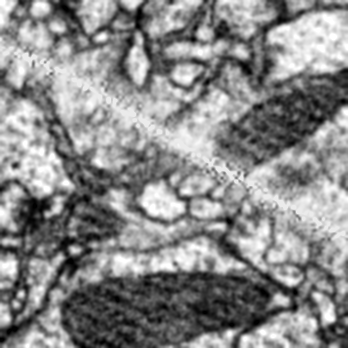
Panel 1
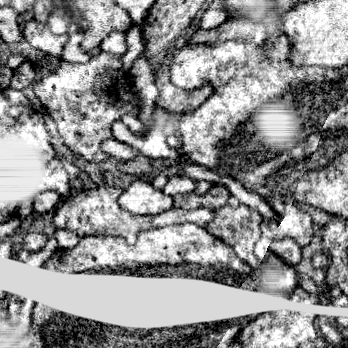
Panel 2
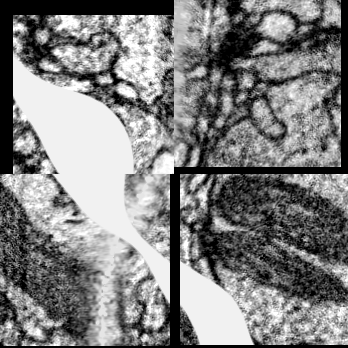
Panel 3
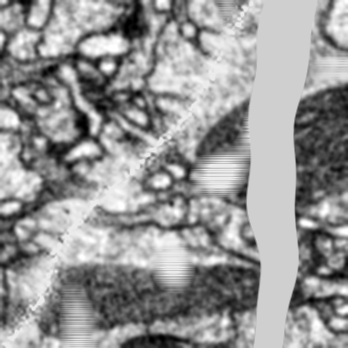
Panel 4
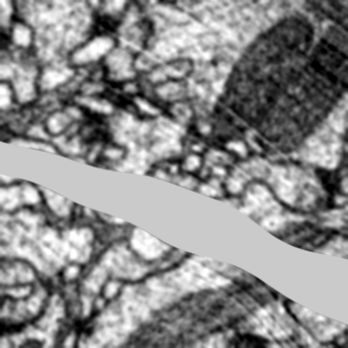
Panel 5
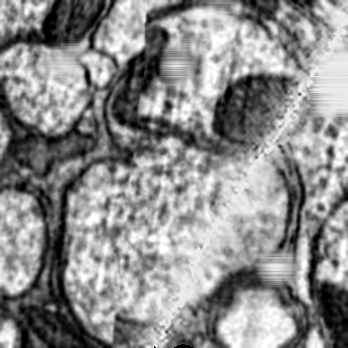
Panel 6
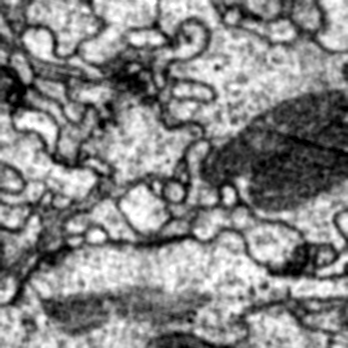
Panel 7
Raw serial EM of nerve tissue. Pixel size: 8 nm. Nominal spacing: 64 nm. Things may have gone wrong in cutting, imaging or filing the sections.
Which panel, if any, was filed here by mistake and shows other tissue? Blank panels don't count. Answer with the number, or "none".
6

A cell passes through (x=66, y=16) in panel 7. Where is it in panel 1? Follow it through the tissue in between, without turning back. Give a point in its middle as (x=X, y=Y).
(x=35, y=34)

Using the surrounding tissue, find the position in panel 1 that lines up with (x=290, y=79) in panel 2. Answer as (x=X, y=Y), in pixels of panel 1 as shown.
(x=283, y=84)

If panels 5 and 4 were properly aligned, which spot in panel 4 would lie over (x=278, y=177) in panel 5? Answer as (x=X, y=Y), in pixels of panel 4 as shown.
(x=231, y=221)

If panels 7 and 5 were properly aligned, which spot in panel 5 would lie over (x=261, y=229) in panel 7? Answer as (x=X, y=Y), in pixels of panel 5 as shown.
(x=281, y=174)

